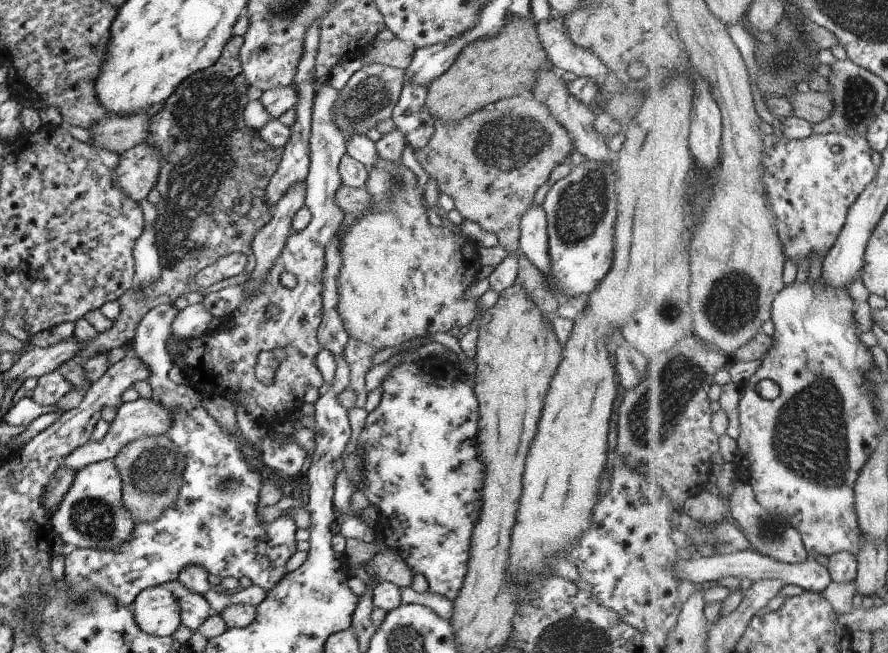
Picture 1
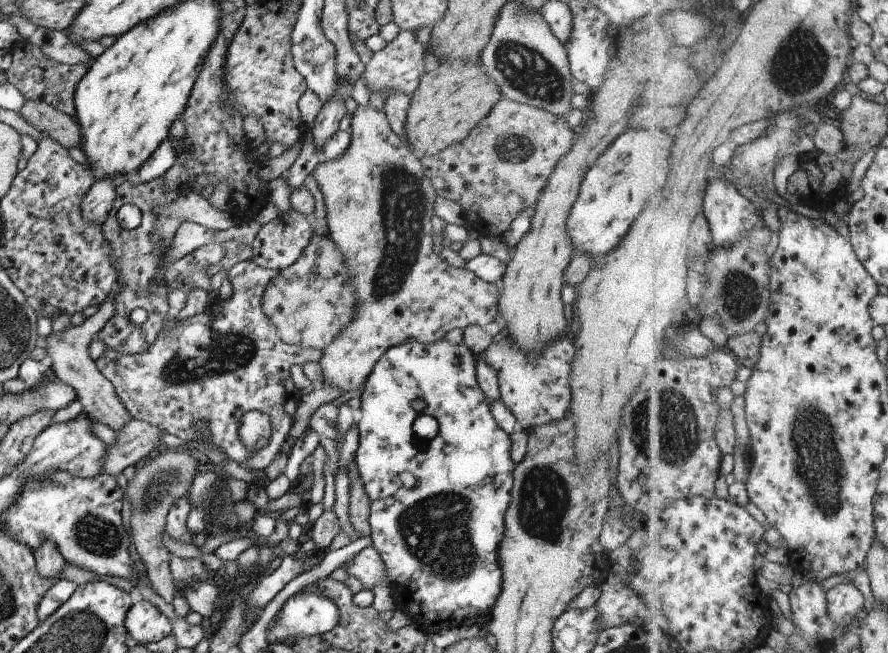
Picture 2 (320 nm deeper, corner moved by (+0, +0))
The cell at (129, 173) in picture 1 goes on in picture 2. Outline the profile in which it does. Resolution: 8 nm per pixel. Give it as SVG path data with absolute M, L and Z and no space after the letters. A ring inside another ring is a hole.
M111 178L97 179L87 189L80 204L81 218L88 223L101 226L115 198L115 182Z

